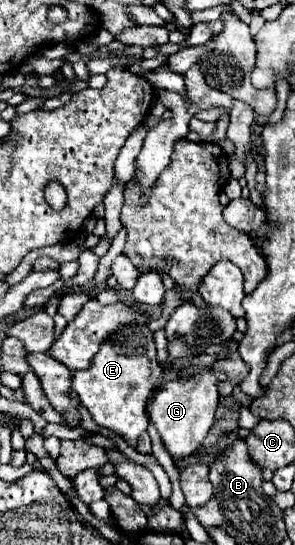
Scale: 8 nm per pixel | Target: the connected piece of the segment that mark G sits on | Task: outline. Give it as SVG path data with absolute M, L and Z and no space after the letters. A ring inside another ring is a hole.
M210 369L210 373L190 377L190 381L186 381L186 383L180 383L180 381L164 383L154 393L154 397L148 401L148 405L146 405L148 417L154 423L154 427L158 429L168 455L176 463L186 461L188 457L198 453L202 441L206 439L208 431L212 429L214 413L218 407L218 389L216 389L218 381L222 381L222 373L214 373Z

